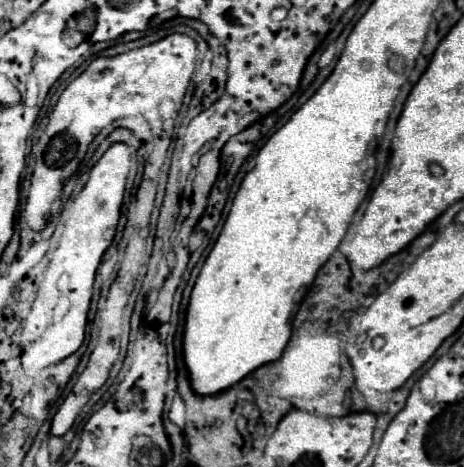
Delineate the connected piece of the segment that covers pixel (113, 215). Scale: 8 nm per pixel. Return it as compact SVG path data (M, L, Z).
M121 142L111 144L109 150L89 172L89 180L81 194L73 200L69 220L61 234L59 246L53 252L45 280L37 292L29 316L21 328L23 368L27 372L41 370L49 364L57 364L63 358L77 352L85 340L85 324L92 299L93 280L103 252L109 248L121 214L125 182L129 174L131 154Z

